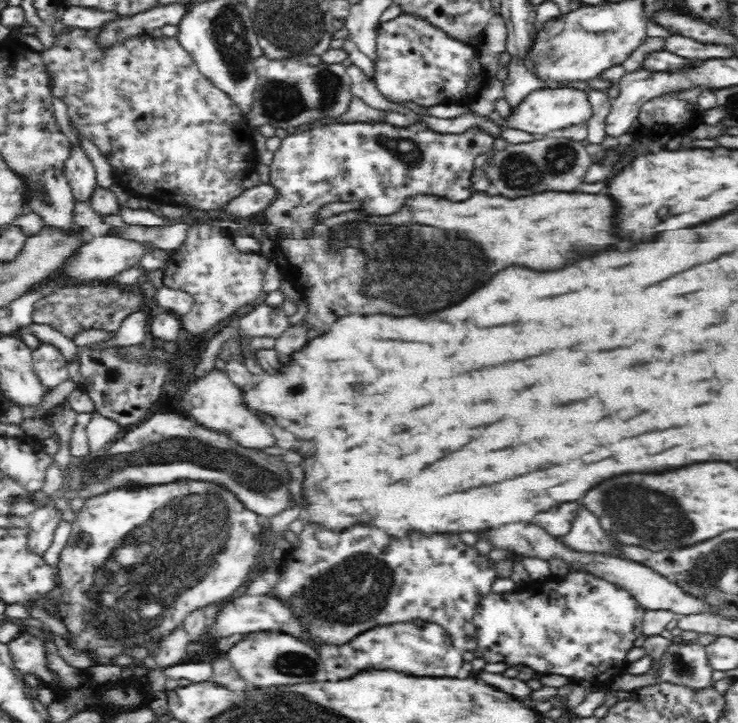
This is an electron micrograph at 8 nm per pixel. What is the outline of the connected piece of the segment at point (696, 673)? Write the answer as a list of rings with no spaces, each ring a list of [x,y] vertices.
[[[667,629],[663,630],[661,636],[672,642],[661,661],[662,668],[658,670],[662,682],[681,683],[695,690],[712,686],[713,668],[709,665],[704,646],[696,642],[682,642]]]

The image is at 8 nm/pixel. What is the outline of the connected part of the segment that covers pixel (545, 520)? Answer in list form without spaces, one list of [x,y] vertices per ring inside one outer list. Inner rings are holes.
[[[580,502],[558,504],[558,506],[554,506],[554,508],[538,514],[534,518],[534,524],[542,526],[552,536],[562,536],[562,534],[566,534],[572,528],[572,520],[576,518],[576,514],[578,514],[580,508],[582,508]]]

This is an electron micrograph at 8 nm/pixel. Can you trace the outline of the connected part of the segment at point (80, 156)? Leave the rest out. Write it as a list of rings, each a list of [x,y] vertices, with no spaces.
[[[72,146],[64,162],[64,175],[68,179],[73,196],[81,202],[88,202],[94,194],[96,172],[82,146]]]

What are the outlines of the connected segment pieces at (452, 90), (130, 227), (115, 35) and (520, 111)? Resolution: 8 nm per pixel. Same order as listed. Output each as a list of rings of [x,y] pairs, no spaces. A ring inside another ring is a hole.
[[[401,14],[378,25],[372,62],[378,92],[394,104],[409,102],[428,107],[460,102],[466,96],[478,95],[488,76],[478,62],[475,47],[410,14]]]
[[[108,213],[102,215],[102,220],[119,228],[120,236],[130,240],[150,241],[156,248],[160,248],[169,253],[178,250],[184,244],[190,221],[175,221],[162,226],[141,226],[138,224],[124,224],[118,213]]]
[[[166,4],[129,17],[103,22],[93,34],[95,44],[99,48],[122,46],[128,38],[151,35],[154,28],[161,28],[166,24],[178,25],[184,13],[184,4]]]
[[[548,85],[546,88],[529,92],[510,110],[511,113],[505,118],[508,126],[536,137],[549,136],[552,130],[560,130],[560,128],[566,128],[579,122],[587,122],[592,116],[591,103],[584,91],[557,85]]]

